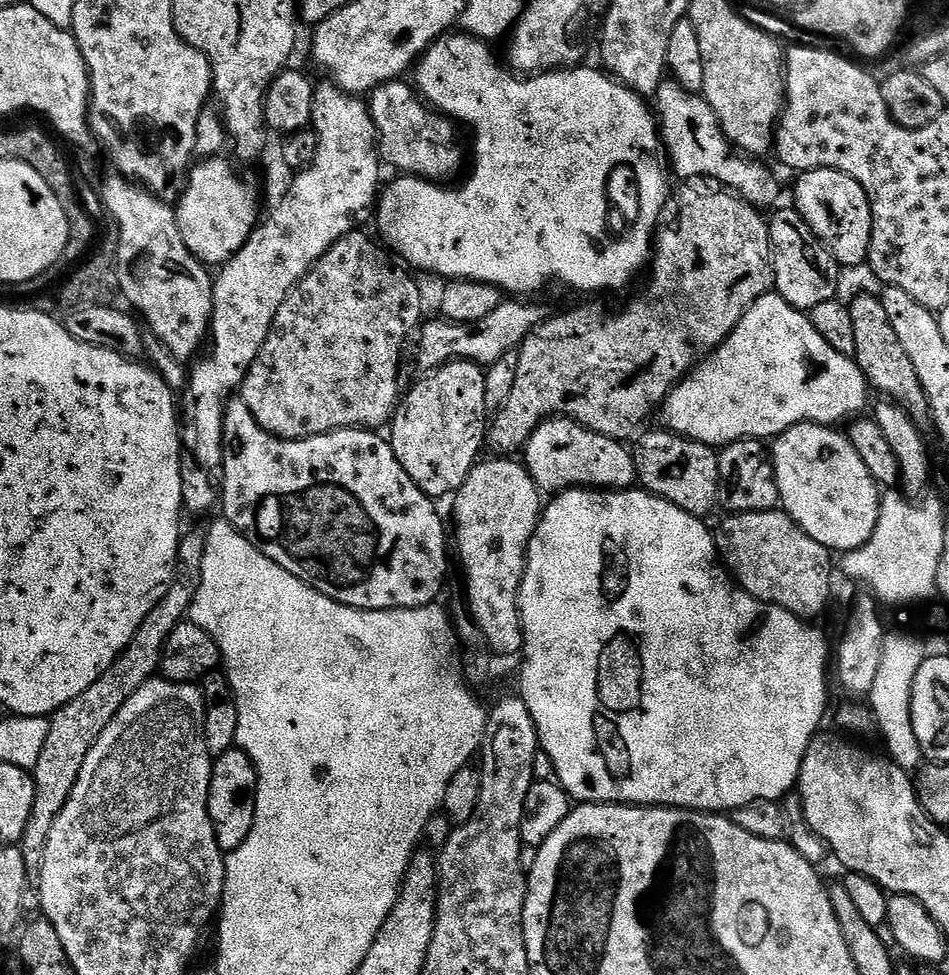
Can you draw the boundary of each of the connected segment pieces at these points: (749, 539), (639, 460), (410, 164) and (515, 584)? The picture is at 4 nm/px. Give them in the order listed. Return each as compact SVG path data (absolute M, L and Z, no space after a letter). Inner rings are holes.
M773 510L771 512L738 512L735 514L725 515L725 520L721 522L720 529L715 529L714 539L716 541L716 551L719 559L722 561L723 567L727 569L733 580L740 585L744 591L749 592L754 598L758 598L767 604L778 606L782 610L786 610L790 614L800 617L802 620L809 622L815 621L815 616L820 616L828 608L828 599L832 596L832 568L834 572L834 556L829 552L826 546L822 546L822 542L814 542L814 538L810 538L810 534L806 534L799 526L786 515L782 510Z
M645 431L635 441L636 478L639 487L645 492L670 501L674 506L689 512L691 516L707 517L707 512L712 507L717 507L720 499L718 478L720 457L717 449L685 436L677 436L674 432L659 431L648 433Z
M404 78L388 80L373 88L367 97L366 103L376 127L376 151L387 167L389 164L397 168L397 173L433 182L455 181L461 175L460 167L464 160L466 164L466 152L464 156L459 138L448 137L446 129L436 128L432 132L432 124L442 120L441 113L429 107L418 95L417 89L406 81Z
M492 459L496 460L477 463L460 491L455 493L454 548L460 551L460 564L468 583L466 604L472 619L482 630L493 653L512 656L524 647L520 583L524 577L524 561L528 558L528 544L540 521L542 493L519 459Z

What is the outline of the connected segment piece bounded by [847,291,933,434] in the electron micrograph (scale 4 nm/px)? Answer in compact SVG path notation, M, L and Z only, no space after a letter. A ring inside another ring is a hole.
M874 291L860 292L853 300L847 301L850 310L850 323L854 326L854 346L856 364L862 370L862 374L868 379L873 389L880 391L881 397L893 400L918 426L918 430L928 434L933 431L932 415L930 414L930 402L926 398L926 390L922 390L922 382L918 382L918 374L914 371L914 365L902 347L902 341L898 339L898 333L894 331L894 322L886 315L886 306L882 306L879 295Z

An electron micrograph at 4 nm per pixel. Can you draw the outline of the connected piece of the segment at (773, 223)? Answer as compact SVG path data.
M795 207L779 208L771 213L773 216L768 220L768 233L772 239L774 288L783 300L790 302L790 306L808 314L821 302L837 299L842 266L832 257L832 251L814 234L814 230L810 230Z

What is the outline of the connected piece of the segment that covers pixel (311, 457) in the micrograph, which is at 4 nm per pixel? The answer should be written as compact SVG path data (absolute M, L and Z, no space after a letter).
M233 395L224 411L224 467L222 469L222 508L223 519L233 524L240 535L246 537L257 550L266 554L282 570L290 570L294 578L306 582L314 590L326 594L339 604L345 604L358 610L390 610L391 608L421 608L437 599L440 587L444 584L444 575L448 572L448 560L444 551L450 544L444 541L444 520L436 513L433 497L428 496L402 470L402 462L394 454L391 443L372 430L362 428L339 428L336 432L327 432L321 436L311 436L301 440L283 440L258 426L250 406L240 395Z

